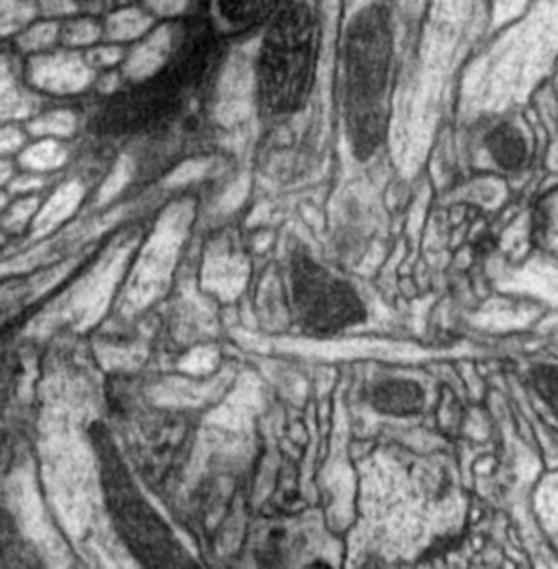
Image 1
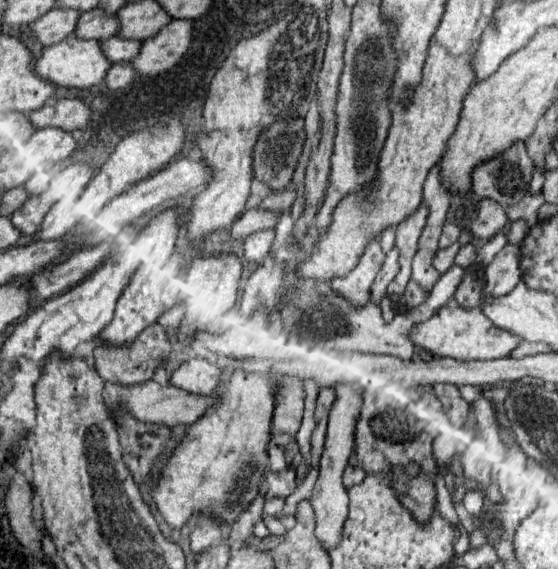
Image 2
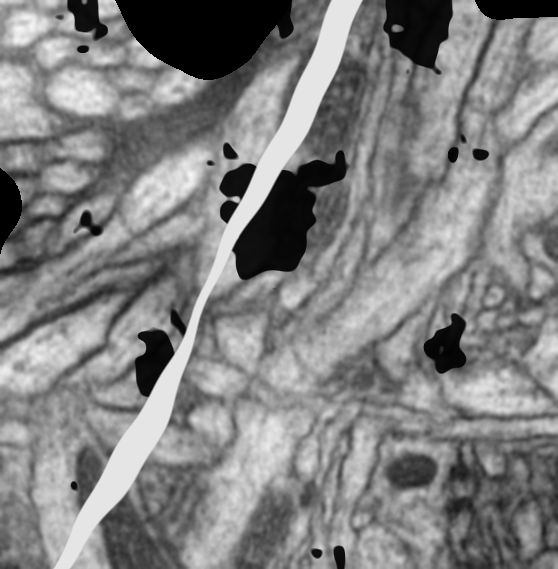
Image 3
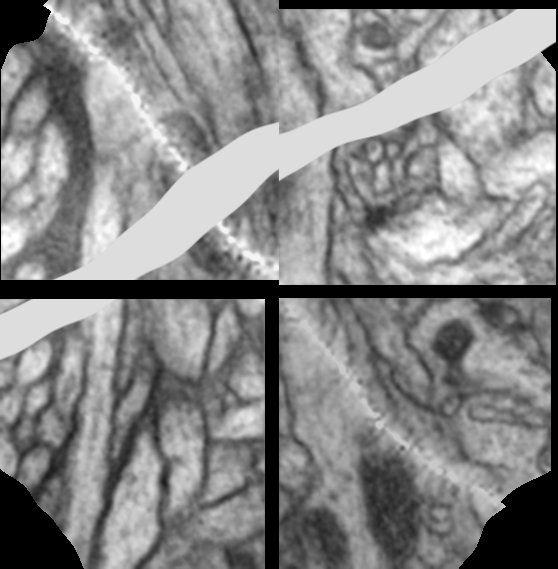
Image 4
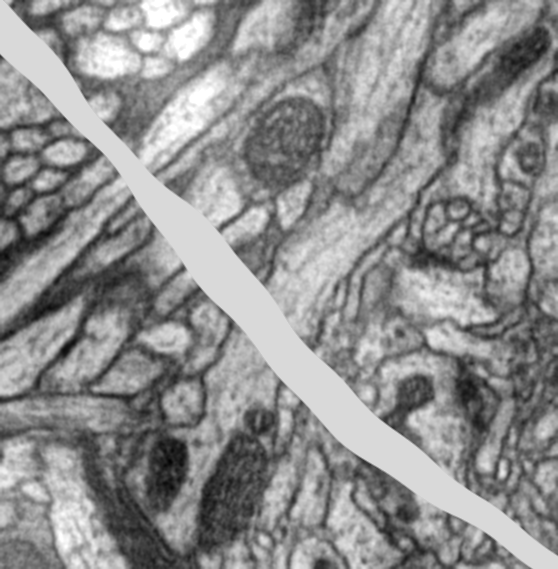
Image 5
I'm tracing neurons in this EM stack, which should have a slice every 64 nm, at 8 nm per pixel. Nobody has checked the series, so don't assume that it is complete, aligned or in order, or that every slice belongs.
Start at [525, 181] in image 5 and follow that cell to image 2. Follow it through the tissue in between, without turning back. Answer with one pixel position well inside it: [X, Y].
[507, 179]

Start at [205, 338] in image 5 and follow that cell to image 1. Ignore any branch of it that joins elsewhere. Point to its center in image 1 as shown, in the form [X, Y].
[226, 273]

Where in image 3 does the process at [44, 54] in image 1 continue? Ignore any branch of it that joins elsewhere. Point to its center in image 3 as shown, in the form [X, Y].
[79, 91]

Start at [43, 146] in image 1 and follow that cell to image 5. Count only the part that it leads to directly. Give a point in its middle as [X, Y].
[67, 153]

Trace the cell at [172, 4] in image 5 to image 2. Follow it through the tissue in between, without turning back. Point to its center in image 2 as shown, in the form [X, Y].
[141, 21]

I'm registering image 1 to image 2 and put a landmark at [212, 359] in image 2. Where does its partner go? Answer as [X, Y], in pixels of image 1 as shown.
[212, 345]

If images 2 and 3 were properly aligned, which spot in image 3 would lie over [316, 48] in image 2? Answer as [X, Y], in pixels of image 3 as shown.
[351, 100]

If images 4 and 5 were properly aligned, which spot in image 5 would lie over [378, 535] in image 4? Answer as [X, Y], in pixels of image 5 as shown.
[207, 502]

